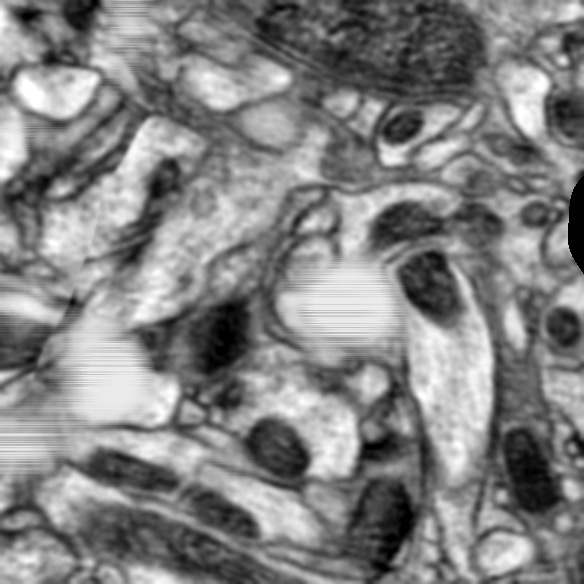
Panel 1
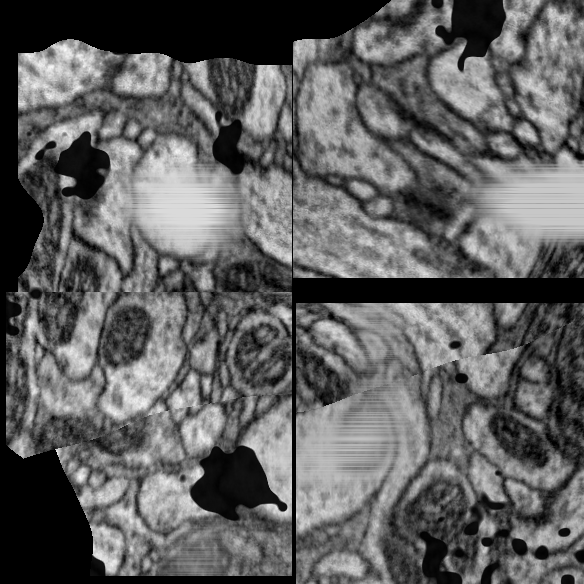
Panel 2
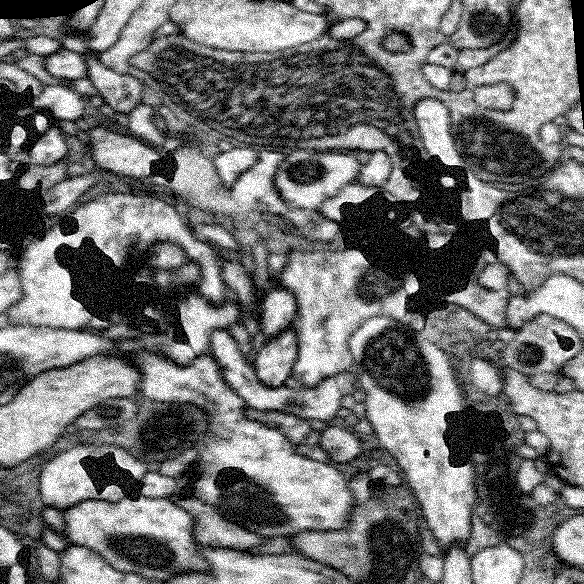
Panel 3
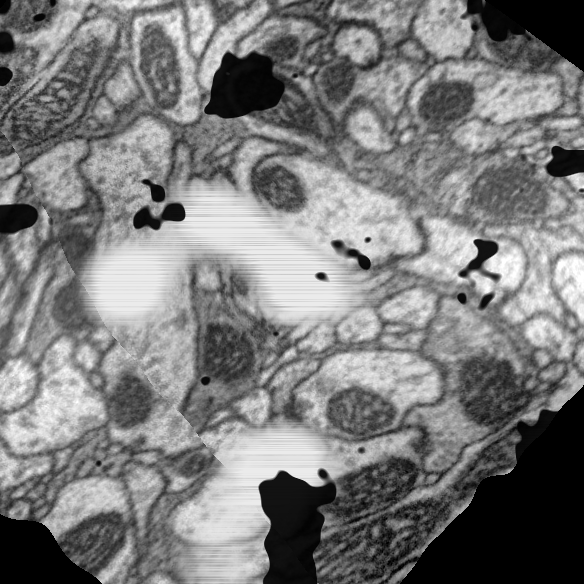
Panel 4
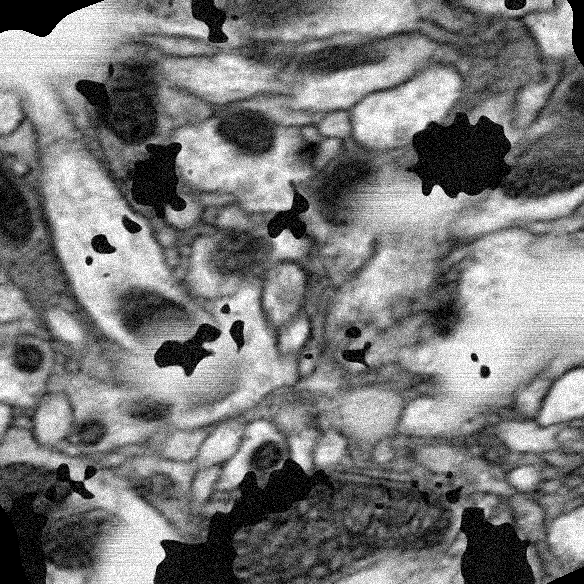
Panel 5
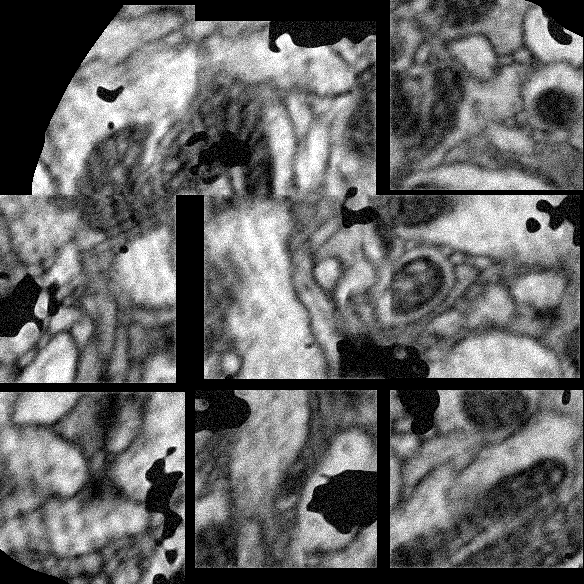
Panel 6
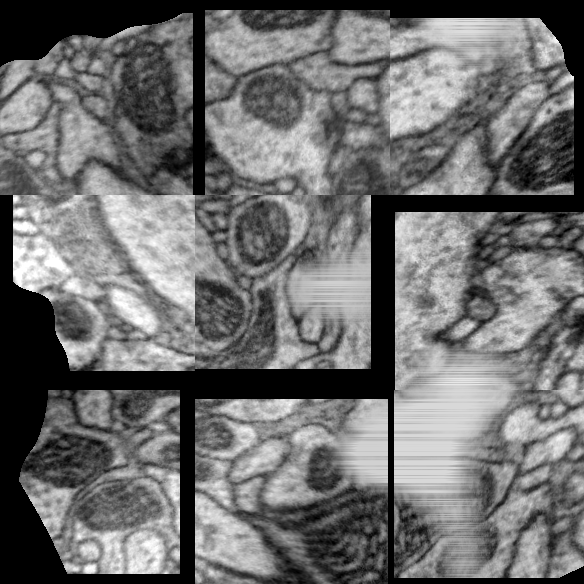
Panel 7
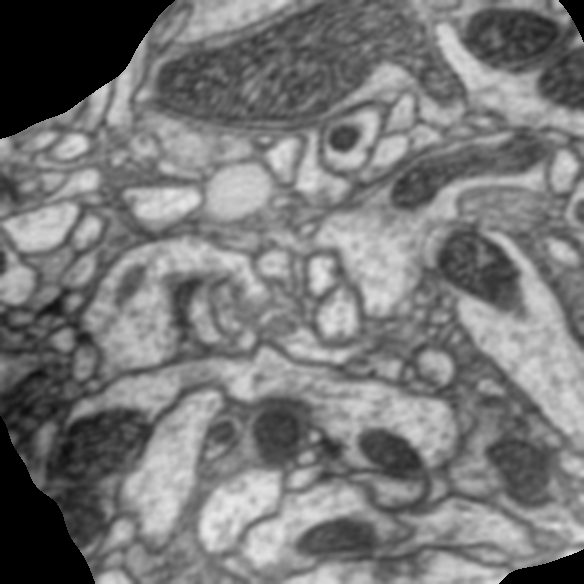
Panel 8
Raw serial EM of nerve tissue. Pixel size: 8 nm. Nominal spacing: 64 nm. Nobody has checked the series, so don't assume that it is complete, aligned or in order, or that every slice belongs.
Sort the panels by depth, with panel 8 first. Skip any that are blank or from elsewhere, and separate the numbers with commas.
8, 3, 5, 1, 7, 6, 2, 4

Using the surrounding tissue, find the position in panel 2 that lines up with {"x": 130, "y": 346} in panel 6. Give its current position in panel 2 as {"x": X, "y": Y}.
{"x": 450, "y": 168}

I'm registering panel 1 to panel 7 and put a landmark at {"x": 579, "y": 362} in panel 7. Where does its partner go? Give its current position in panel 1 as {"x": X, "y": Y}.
{"x": 94, "y": 116}

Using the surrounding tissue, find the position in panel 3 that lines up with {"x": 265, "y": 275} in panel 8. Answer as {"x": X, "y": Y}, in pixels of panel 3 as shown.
{"x": 226, "y": 283}

